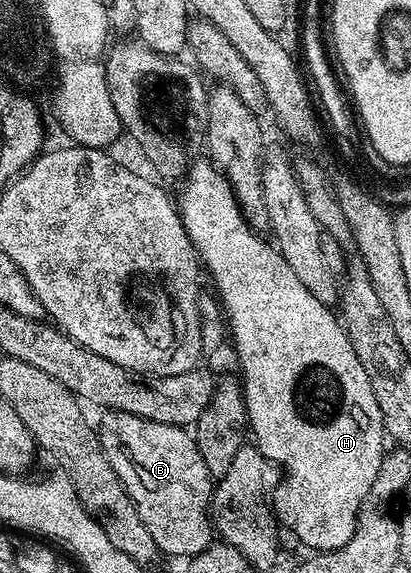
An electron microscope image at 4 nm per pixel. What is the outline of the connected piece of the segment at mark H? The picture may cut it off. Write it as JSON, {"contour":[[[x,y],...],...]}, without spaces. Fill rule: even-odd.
{"contour":[[[202,157],[190,164],[189,171],[184,176],[181,184],[183,195],[177,196],[176,206],[178,214],[182,216],[182,224],[192,241],[194,250],[198,253],[201,266],[210,270],[210,275],[214,278],[213,290],[222,304],[225,322],[228,324],[228,335],[234,339],[234,351],[238,354],[238,367],[242,370],[240,382],[242,385],[242,396],[246,402],[246,421],[249,434],[252,436],[252,443],[257,447],[263,457],[269,459],[272,464],[277,464],[284,472],[284,478],[272,494],[272,510],[280,520],[281,526],[286,527],[314,553],[324,551],[335,551],[348,541],[354,532],[354,526],[358,520],[358,507],[362,503],[362,498],[370,494],[372,481],[376,481],[376,473],[380,470],[380,461],[384,454],[382,442],[387,442],[388,436],[385,427],[382,426],[382,414],[380,405],[376,405],[376,393],[372,393],[372,385],[368,381],[368,373],[364,373],[364,365],[356,357],[356,349],[352,349],[352,341],[348,337],[345,327],[342,326],[341,318],[334,315],[327,304],[316,301],[308,289],[304,289],[304,284],[296,278],[296,273],[288,266],[288,261],[278,252],[277,246],[273,242],[261,239],[259,232],[251,224],[247,223],[241,207],[238,206],[238,199],[234,196],[234,191],[230,188],[230,182],[225,175],[214,166],[209,158]]]}

